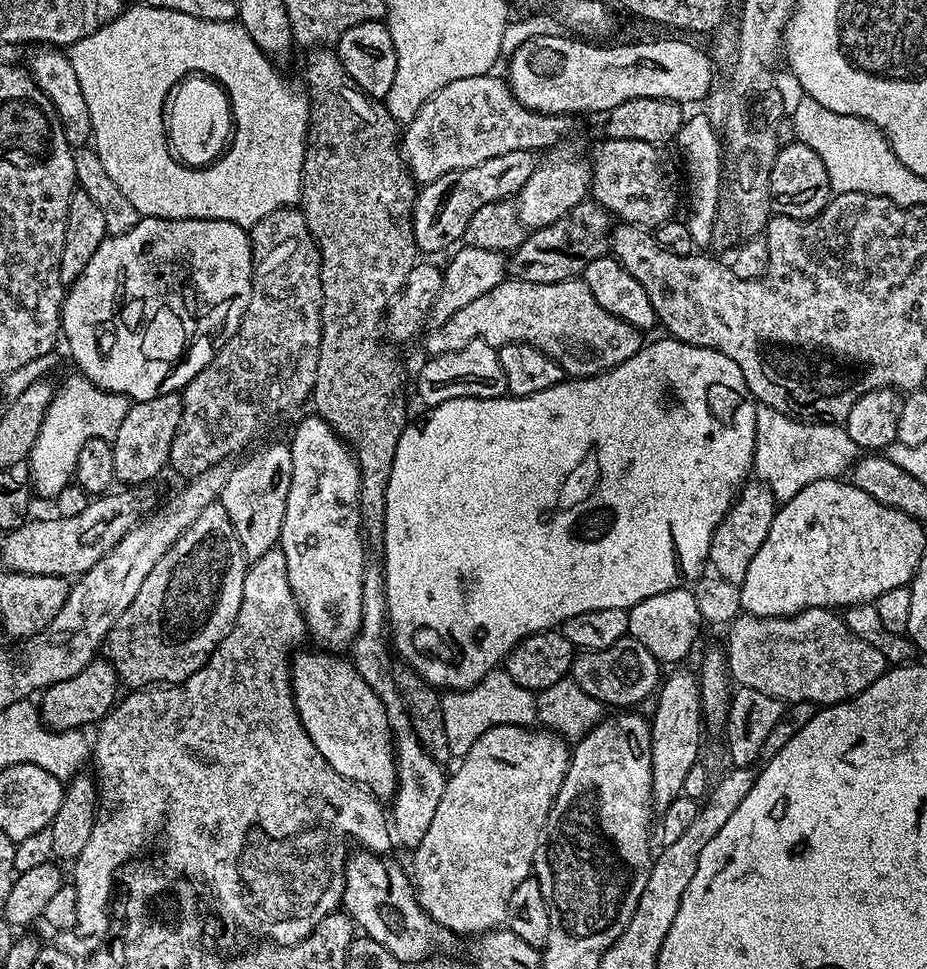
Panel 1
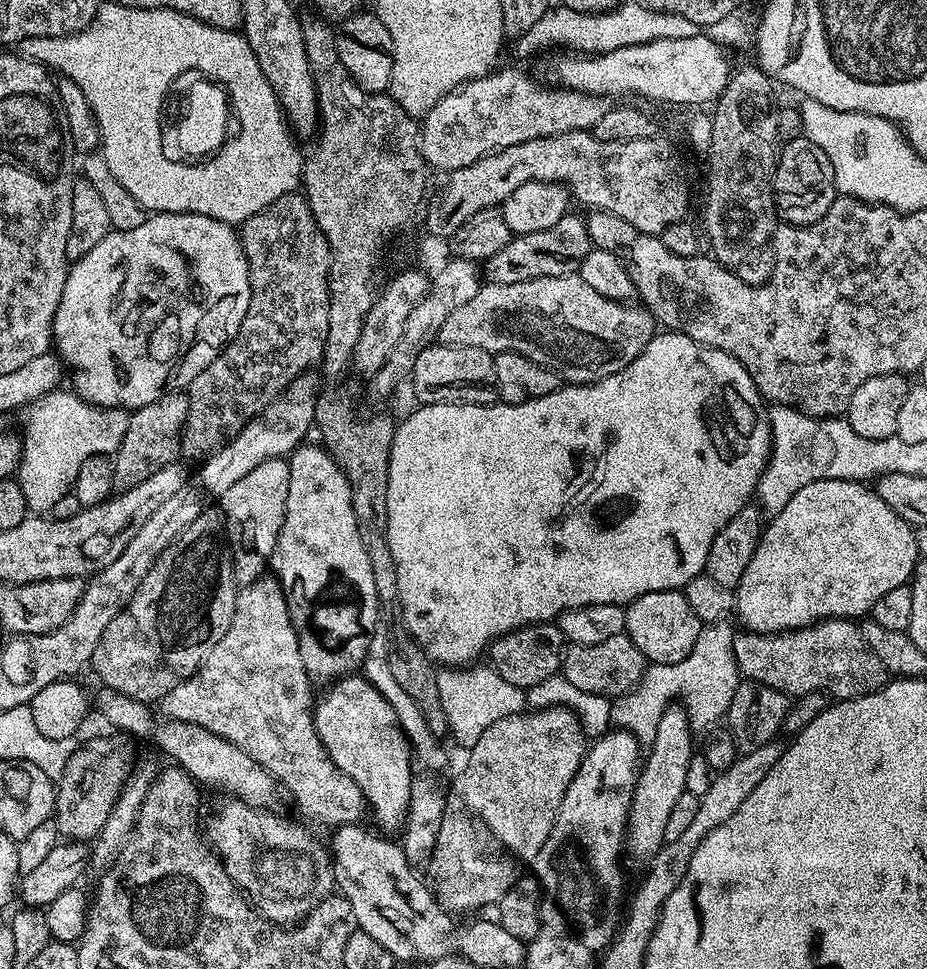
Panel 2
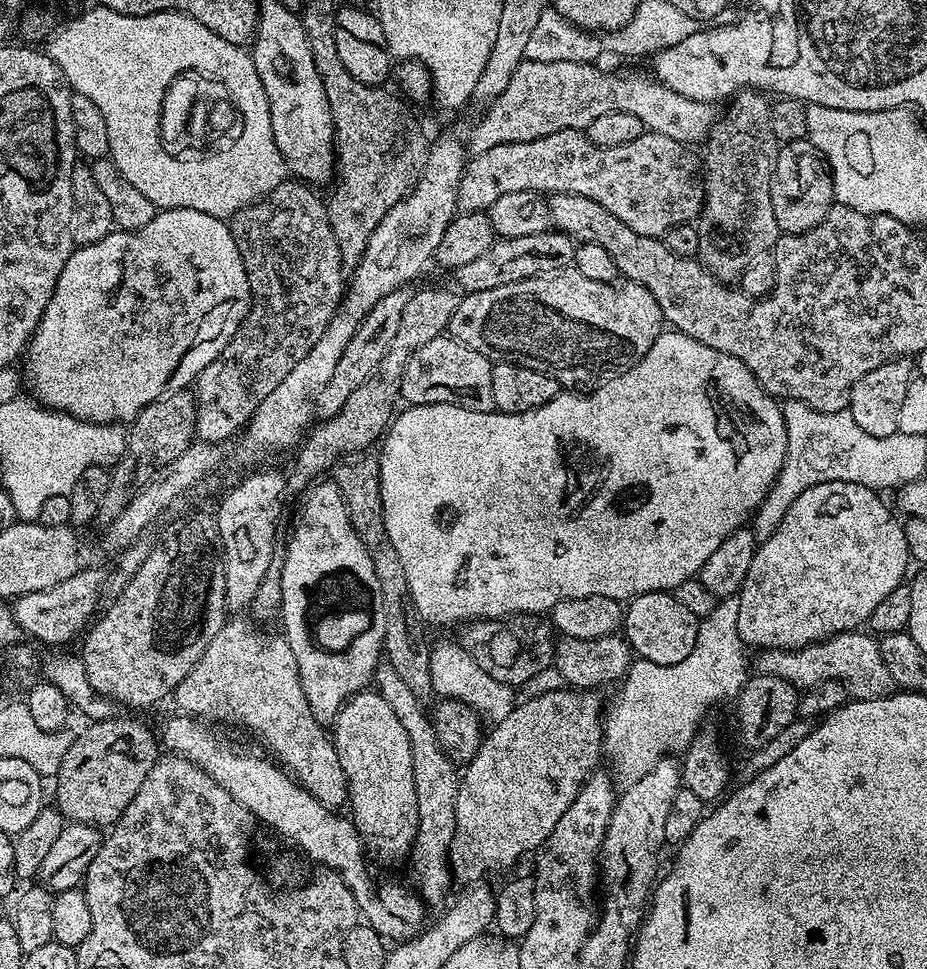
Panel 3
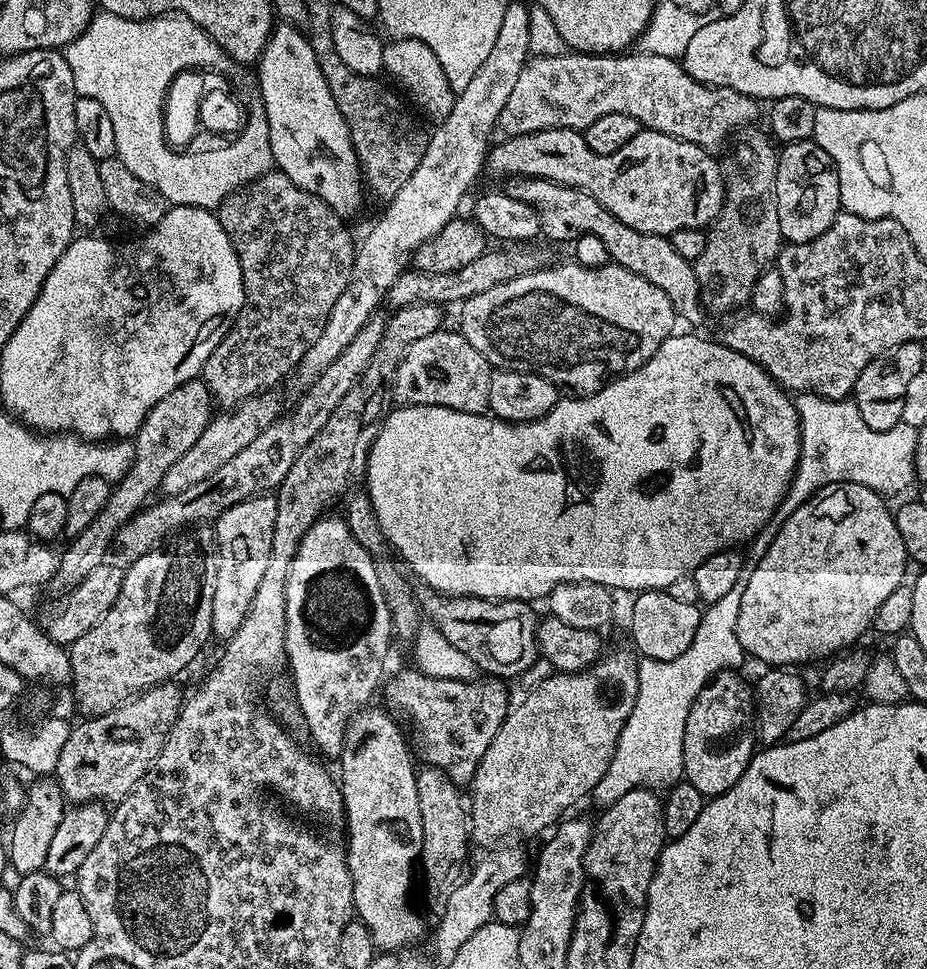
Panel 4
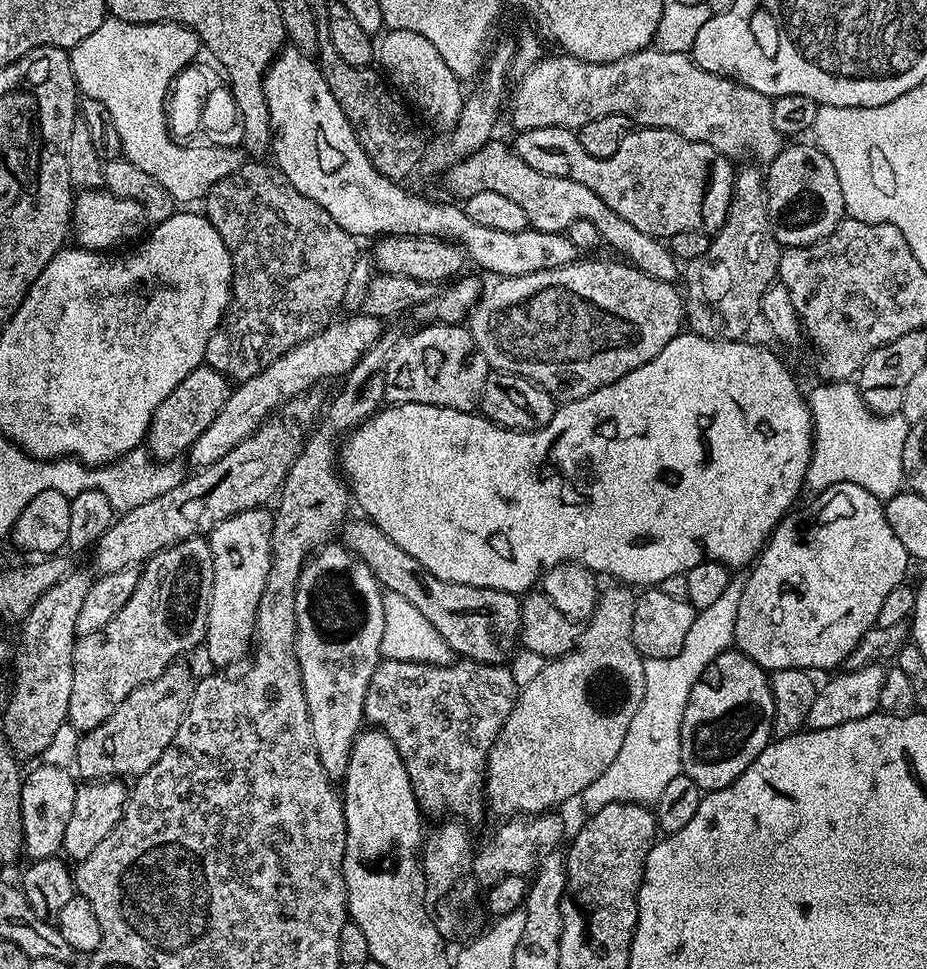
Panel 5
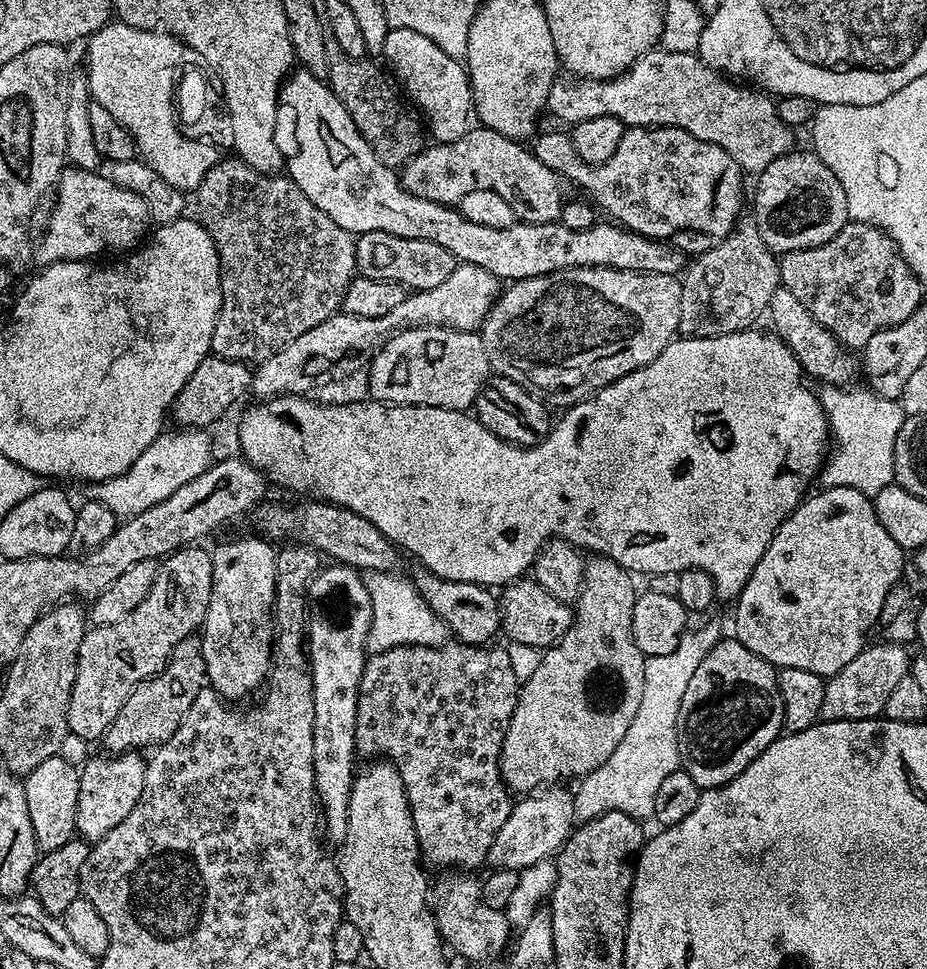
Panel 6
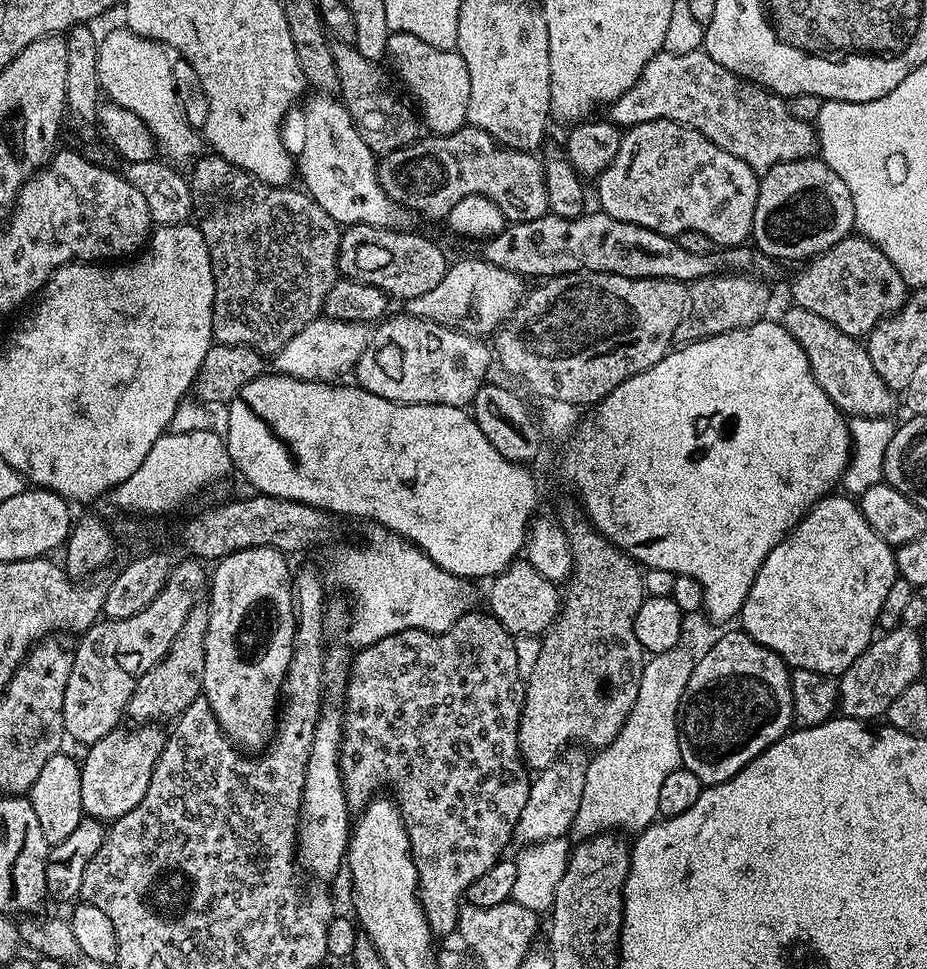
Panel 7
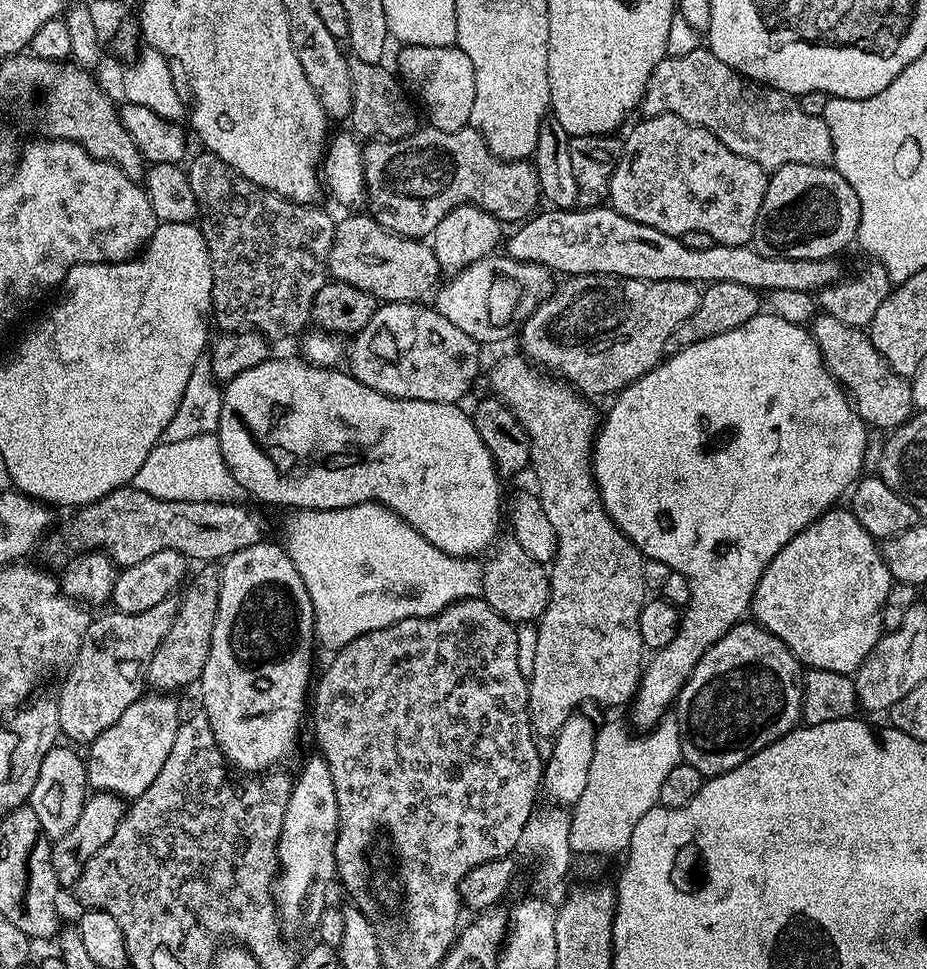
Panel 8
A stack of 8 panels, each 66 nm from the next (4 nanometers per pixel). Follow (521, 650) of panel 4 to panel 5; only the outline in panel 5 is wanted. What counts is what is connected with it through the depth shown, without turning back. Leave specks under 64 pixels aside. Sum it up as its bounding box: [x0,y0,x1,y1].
[339,518,521,664]

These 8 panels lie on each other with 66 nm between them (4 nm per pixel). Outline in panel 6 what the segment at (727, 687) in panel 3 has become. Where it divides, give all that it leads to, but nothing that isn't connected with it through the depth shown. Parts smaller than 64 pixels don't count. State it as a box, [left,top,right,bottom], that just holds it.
[574,624,722,821]

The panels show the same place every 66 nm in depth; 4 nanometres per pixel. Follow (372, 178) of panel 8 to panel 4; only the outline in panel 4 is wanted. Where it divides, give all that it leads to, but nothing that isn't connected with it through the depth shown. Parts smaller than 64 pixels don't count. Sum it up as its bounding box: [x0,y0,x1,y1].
[507,176,706,324]

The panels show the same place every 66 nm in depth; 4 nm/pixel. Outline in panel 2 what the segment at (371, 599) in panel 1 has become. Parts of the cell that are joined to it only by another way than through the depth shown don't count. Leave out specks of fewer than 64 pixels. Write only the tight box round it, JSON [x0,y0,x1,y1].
[362,634,448,866]

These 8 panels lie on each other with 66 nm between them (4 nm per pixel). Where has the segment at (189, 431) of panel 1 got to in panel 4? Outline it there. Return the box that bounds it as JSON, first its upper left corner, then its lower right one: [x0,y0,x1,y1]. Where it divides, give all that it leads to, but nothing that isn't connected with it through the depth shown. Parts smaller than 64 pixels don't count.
[202,170,357,410]

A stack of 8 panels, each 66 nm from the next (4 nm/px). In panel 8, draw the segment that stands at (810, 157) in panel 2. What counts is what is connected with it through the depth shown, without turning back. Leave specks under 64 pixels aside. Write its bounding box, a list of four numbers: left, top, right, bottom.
[751,164,860,258]

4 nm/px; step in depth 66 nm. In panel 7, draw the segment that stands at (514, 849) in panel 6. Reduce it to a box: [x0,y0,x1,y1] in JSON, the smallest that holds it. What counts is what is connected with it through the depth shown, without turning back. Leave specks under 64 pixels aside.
[514,746,589,845]

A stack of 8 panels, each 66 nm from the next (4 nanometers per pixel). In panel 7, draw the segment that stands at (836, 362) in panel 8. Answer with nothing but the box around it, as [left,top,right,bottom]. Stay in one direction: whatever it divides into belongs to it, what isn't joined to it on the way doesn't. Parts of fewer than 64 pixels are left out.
[782,306,898,417]

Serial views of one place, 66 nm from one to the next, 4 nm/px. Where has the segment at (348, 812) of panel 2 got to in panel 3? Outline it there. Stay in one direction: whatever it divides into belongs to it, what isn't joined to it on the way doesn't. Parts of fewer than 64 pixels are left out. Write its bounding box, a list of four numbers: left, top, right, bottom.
[174,619,348,806]

